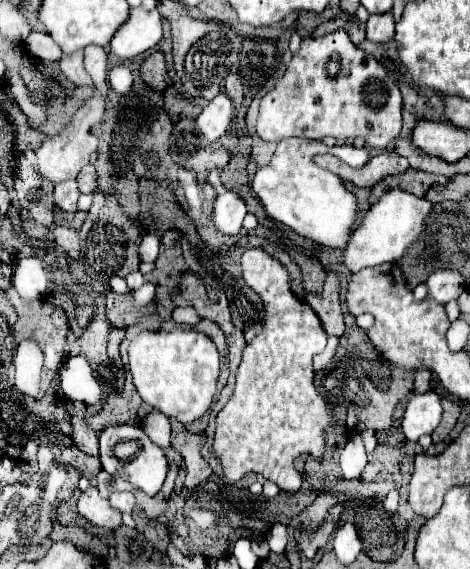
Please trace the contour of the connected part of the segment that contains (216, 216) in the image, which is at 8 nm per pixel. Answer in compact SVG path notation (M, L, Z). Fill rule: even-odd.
M228 191L224 195L220 195L216 201L214 201L214 209L212 209L212 215L210 215L210 221L212 221L212 227L218 231L218 233L224 233L224 235L236 235L240 229L242 229L242 219L246 215L246 205L244 201Z

